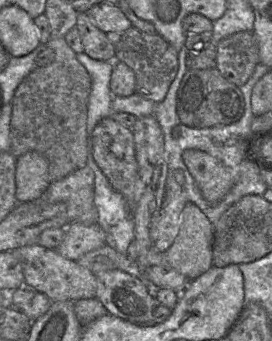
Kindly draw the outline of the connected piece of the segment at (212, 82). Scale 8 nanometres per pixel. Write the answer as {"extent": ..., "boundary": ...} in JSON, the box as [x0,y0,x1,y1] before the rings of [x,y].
{"extent":[176,69,244,129],"boundary":[[[188,69],[179,85],[176,111],[182,124],[195,129],[222,127],[238,121],[244,114],[244,97],[236,85],[227,81],[218,69]]]}

